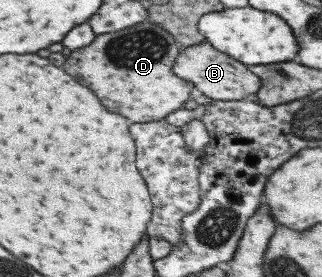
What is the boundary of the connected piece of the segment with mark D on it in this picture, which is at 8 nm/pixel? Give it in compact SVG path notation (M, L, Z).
M146 19L132 27L125 27L118 31L95 35L93 40L81 49L71 52L65 52L66 61L62 69L78 79L84 87L90 87L98 101L114 113L124 115L132 123L146 123L162 120L168 113L176 111L183 107L184 102L190 95L190 89L193 85L186 80L180 79L173 72L173 63L175 62L180 44L158 24Z

